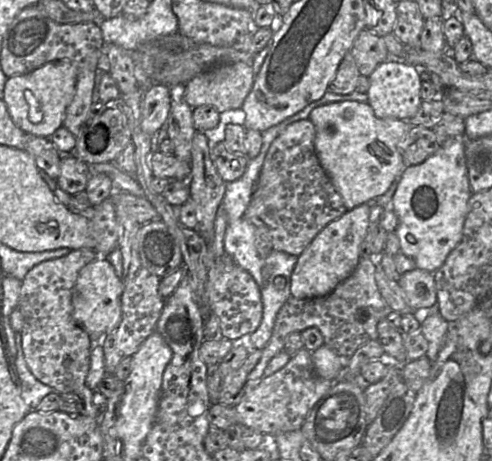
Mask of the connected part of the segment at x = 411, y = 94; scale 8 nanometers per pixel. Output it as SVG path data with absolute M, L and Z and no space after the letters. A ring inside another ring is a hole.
M398 61L379 64L369 77L368 103L380 119L410 119L415 116L422 103L420 96L422 79L415 66Z

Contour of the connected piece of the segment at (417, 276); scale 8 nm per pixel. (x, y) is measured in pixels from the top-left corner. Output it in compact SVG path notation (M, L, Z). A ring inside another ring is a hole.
M415 268L401 274L398 281L404 293L404 299L413 309L429 308L437 302L433 273Z

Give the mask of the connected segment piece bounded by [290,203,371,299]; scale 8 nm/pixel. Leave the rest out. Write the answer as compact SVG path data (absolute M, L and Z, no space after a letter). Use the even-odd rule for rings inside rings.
M363 203L327 224L298 256L291 275L291 296L297 299L330 294L336 286L348 278L357 266L359 247L370 227L371 207Z

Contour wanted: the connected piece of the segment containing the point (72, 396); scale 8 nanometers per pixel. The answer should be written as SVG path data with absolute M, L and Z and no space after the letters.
M80 248L35 265L21 281L18 308L23 317L20 332L22 351L32 374L73 402L81 415L99 418L100 423L101 412L93 404L93 390L85 382L92 340L72 317L73 286L80 270L96 257L92 249Z

